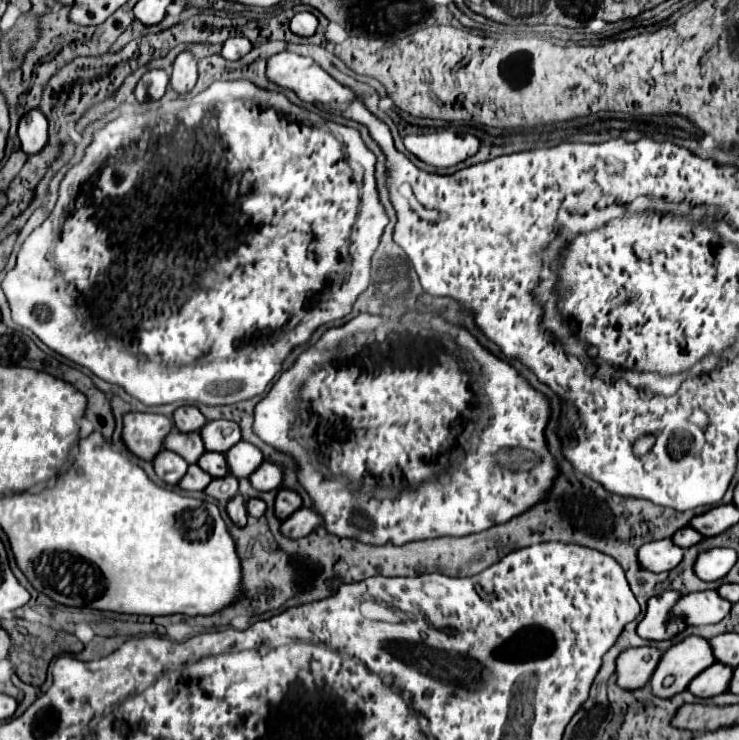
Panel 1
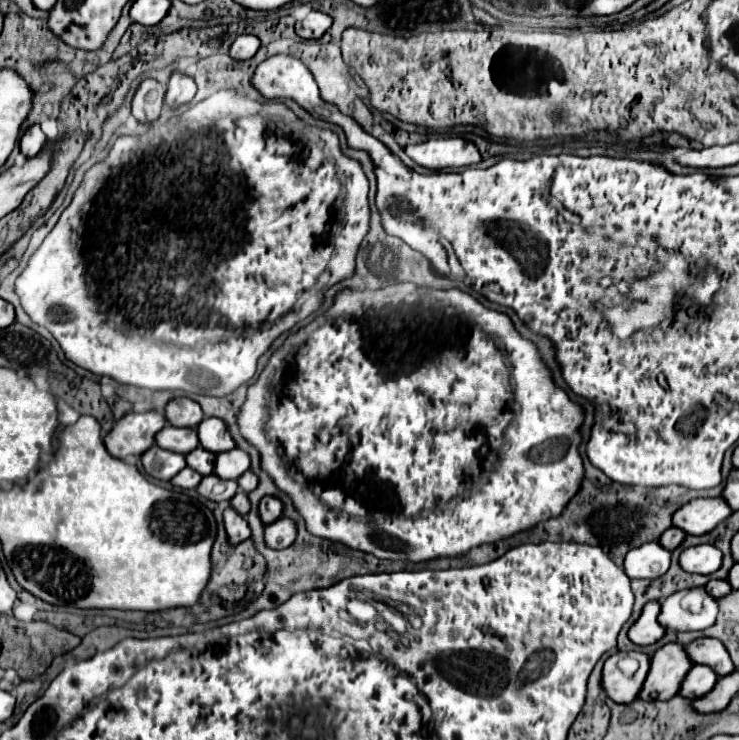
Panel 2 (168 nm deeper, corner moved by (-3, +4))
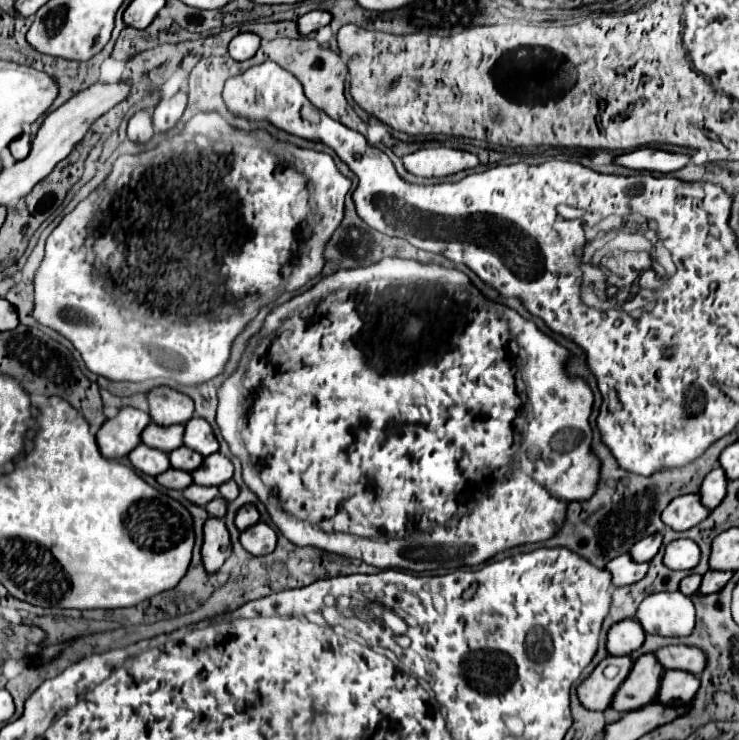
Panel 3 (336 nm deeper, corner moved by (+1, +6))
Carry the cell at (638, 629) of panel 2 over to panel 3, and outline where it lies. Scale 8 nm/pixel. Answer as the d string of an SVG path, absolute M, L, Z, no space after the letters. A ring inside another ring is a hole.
M635 619L615 623L607 633L607 653L609 655L631 655L645 641L645 631Z

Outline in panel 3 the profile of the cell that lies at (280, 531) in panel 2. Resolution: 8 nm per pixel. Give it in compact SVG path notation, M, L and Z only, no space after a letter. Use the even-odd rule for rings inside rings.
M255 523L249 529L241 531L239 541L247 553L253 553L255 557L259 557L259 555L269 555L275 549L277 535L273 527L265 523Z

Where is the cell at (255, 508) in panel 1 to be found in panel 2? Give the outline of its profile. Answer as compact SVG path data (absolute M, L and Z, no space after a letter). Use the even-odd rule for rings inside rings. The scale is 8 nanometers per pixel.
M239 489L239 491L237 491L237 495L231 499L231 507L233 507L233 509L237 509L241 515L247 515L247 513L249 513L249 509L251 509L251 501L249 501L247 493Z

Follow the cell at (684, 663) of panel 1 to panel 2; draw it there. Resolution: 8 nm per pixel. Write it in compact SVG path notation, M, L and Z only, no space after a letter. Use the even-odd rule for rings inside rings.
M667 643L651 657L651 669L643 683L643 691L639 693L645 701L667 701L679 693L681 683L693 661L685 655L685 647L681 643Z

